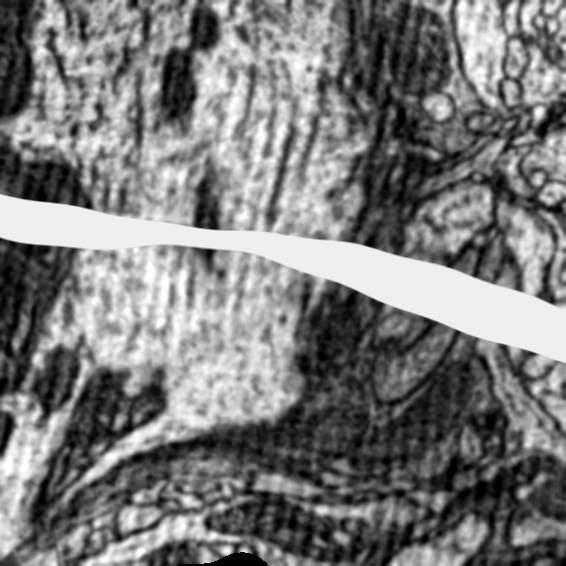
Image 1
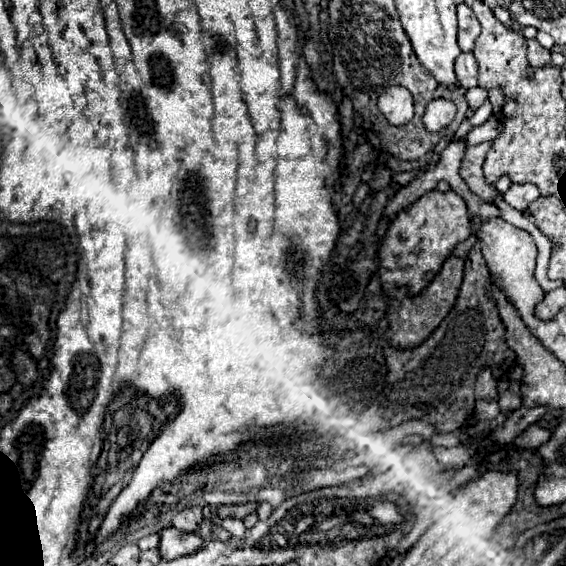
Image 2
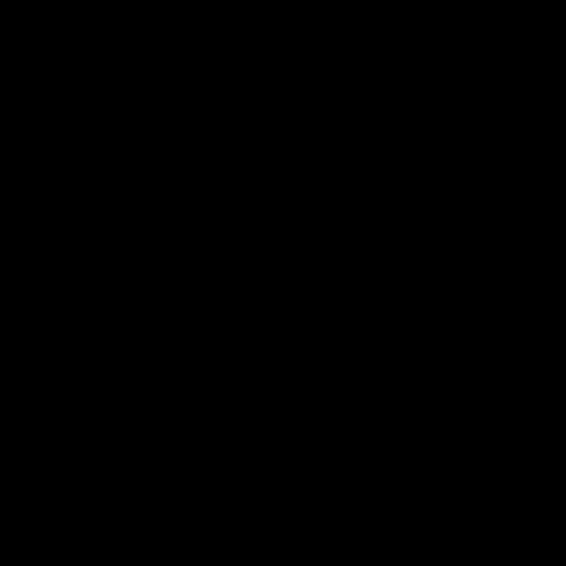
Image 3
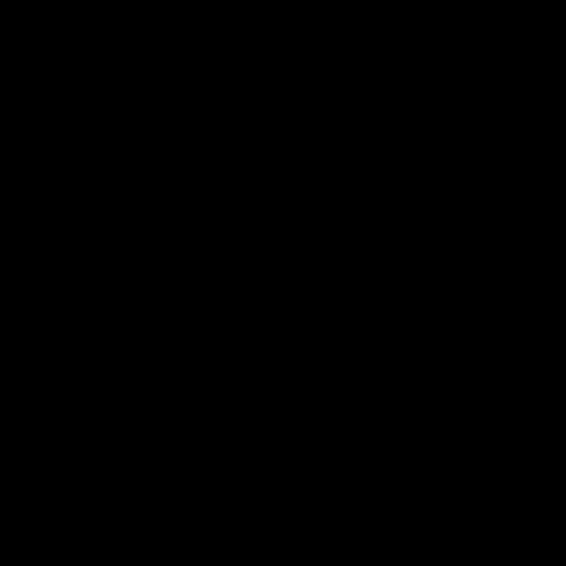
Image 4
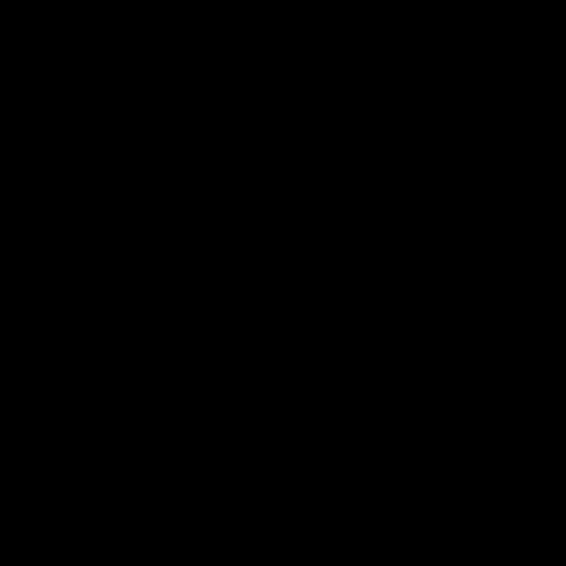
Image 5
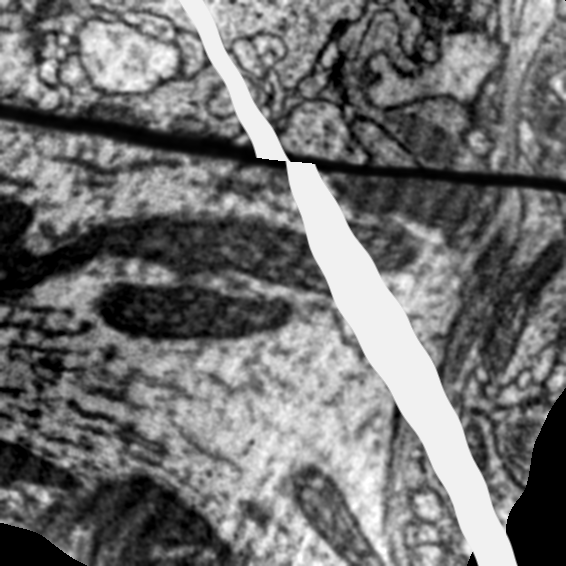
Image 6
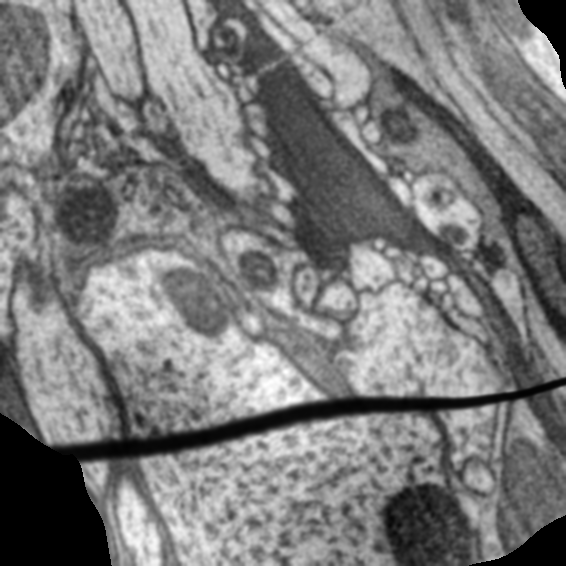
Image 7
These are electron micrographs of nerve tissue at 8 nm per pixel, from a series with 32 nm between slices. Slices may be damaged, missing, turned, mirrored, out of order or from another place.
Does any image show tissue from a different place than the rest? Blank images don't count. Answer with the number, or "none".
7

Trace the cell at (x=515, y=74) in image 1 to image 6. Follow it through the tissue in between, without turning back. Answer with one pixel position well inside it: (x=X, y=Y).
(x=157, y=26)

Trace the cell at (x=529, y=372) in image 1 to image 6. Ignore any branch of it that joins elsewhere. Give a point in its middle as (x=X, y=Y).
(x=429, y=51)

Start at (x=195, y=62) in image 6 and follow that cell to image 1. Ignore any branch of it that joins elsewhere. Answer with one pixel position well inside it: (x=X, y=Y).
(x=510, y=88)

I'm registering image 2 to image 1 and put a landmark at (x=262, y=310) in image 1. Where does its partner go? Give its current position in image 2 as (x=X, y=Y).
(x=257, y=275)

